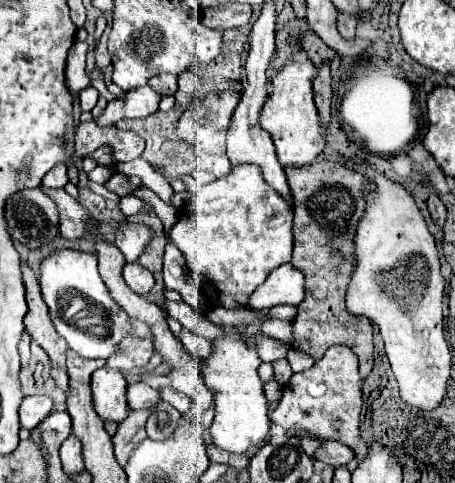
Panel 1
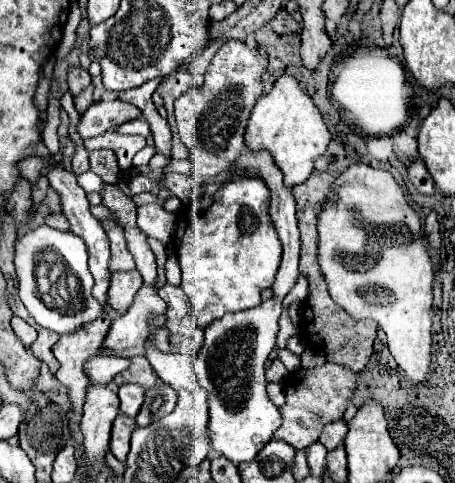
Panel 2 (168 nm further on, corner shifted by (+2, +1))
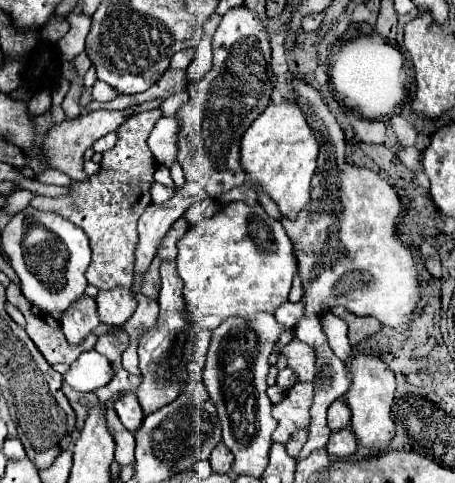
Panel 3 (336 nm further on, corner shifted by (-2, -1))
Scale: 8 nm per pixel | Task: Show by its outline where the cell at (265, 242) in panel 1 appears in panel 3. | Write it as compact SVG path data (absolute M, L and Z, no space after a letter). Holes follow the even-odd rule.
M234 201L214 217L208 217L189 227L186 235L176 243L176 247L178 247L176 263L178 273L184 281L182 293L188 303L190 317L204 329L216 329L228 317L254 319L256 313L260 311L274 313L276 307L280 307L288 299L292 277L298 269L292 241L286 235L282 223L268 217L260 205L248 207L244 201Z

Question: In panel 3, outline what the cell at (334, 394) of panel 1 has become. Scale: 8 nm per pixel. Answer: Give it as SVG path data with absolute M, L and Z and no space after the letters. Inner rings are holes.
M296 383L290 389L286 389L284 399L272 407L272 417L278 421L278 427L272 433L272 439L276 443L286 443L294 431L310 425L312 397L312 383Z

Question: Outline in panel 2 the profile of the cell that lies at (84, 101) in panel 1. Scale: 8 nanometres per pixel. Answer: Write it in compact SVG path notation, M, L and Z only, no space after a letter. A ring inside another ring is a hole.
M82 67L72 69L70 75L68 75L68 89L70 89L72 97L78 97L90 83L92 83L92 77L90 77L90 73L84 71Z

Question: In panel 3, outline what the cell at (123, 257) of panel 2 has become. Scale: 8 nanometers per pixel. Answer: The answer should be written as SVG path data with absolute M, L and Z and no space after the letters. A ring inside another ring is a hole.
M152 109L126 119L122 127L116 129L116 145L110 151L102 153L100 169L88 177L88 183L72 183L70 193L60 197L46 197L34 193L34 197L30 199L32 207L56 211L64 219L76 223L88 235L92 263L88 265L86 279L98 289L130 287L134 281L134 253L138 243L136 221L152 203L150 187L154 185L152 175L156 169L154 155L150 153L146 139L160 117L162 111Z

